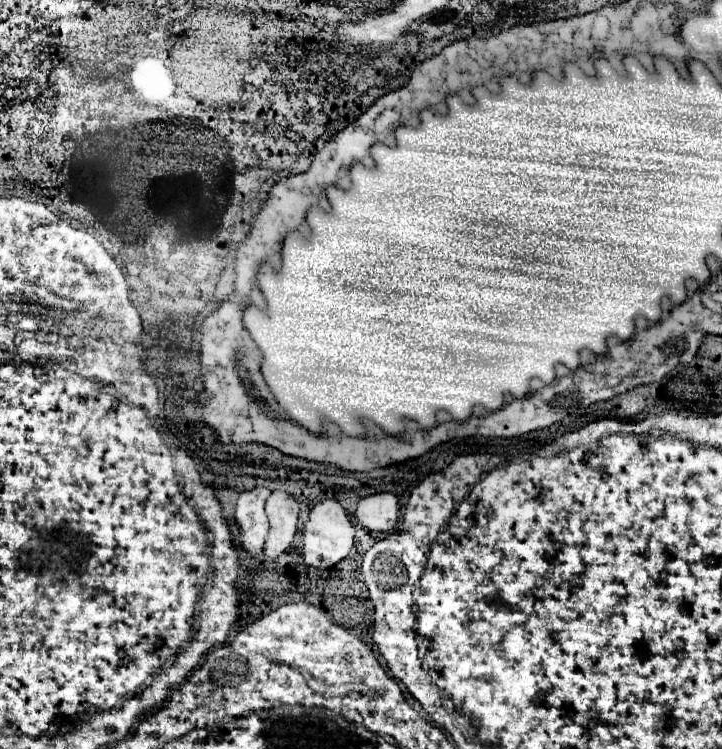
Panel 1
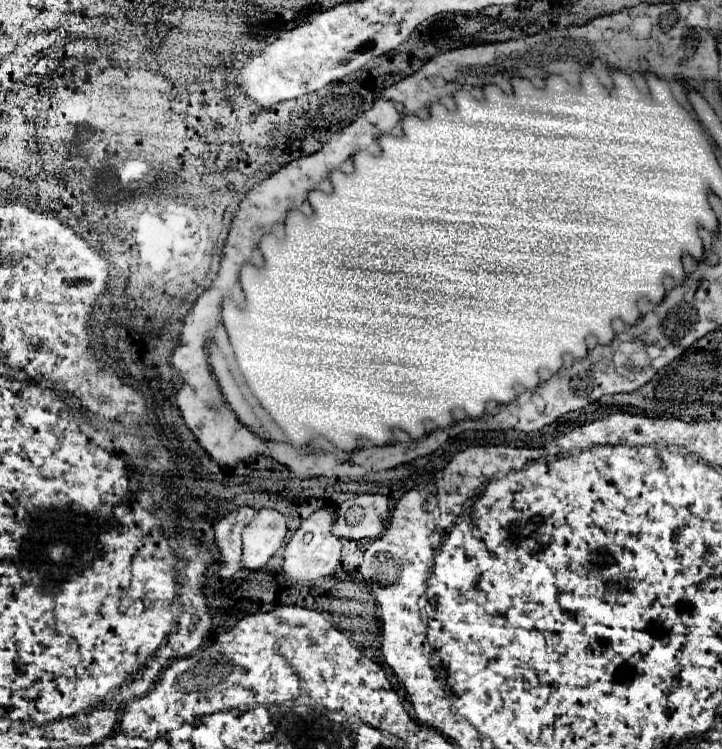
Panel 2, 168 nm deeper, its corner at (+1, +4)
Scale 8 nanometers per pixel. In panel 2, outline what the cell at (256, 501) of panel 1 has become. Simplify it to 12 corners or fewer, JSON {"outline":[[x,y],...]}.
{"outline":[[240,506],[216,524],[220,578],[242,562],[242,530],[256,508]]}

